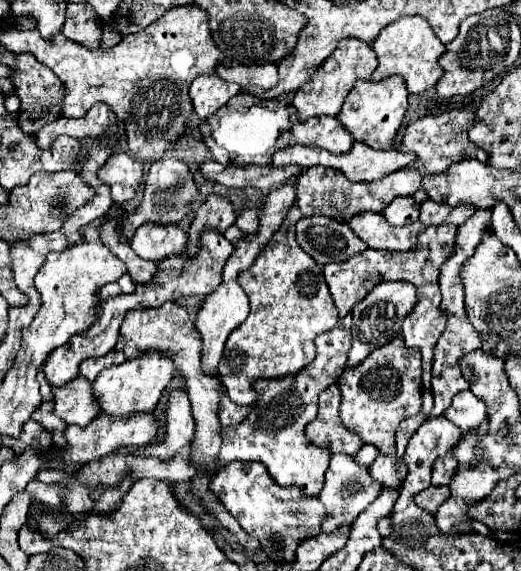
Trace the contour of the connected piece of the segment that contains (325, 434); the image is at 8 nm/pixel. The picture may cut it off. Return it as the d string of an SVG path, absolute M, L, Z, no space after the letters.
M337 385L323 391L323 399L319 399L319 413L315 421L305 427L305 437L317 445L319 449L345 455L357 455L363 441L359 435L351 433L339 419L339 405L341 405L341 391Z

